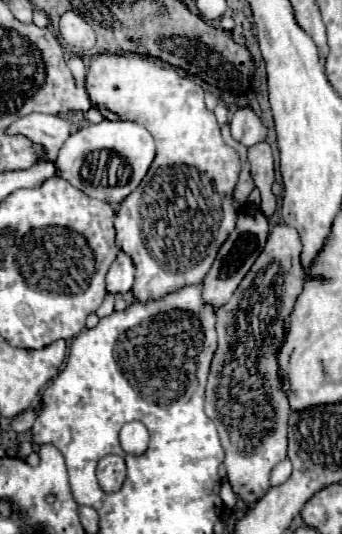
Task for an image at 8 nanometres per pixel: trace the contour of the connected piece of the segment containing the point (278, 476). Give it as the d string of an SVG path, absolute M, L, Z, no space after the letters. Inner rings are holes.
M285 459L285 461L281 461L281 463L273 469L273 473L271 473L271 485L281 485L281 483L285 483L285 481L289 479L289 475L291 475L291 461Z

